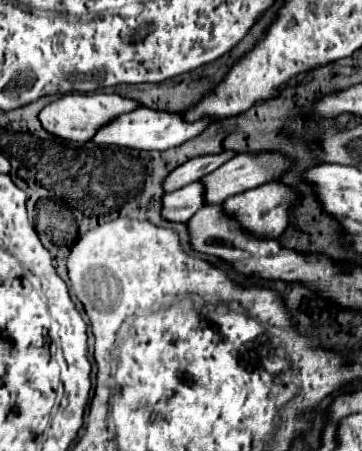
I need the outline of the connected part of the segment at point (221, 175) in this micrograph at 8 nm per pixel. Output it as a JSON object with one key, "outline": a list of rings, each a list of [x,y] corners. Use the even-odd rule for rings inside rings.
{"outline":[[[260,152],[258,154],[236,154],[232,160],[228,160],[226,164],[222,164],[220,168],[216,168],[214,172],[210,172],[208,176],[202,178],[202,186],[204,186],[204,204],[208,206],[216,206],[216,204],[224,204],[226,198],[234,196],[234,194],[242,194],[246,190],[258,188],[274,178],[278,178],[280,174],[284,174],[288,170],[290,162],[284,156],[278,156],[276,152]]]}

